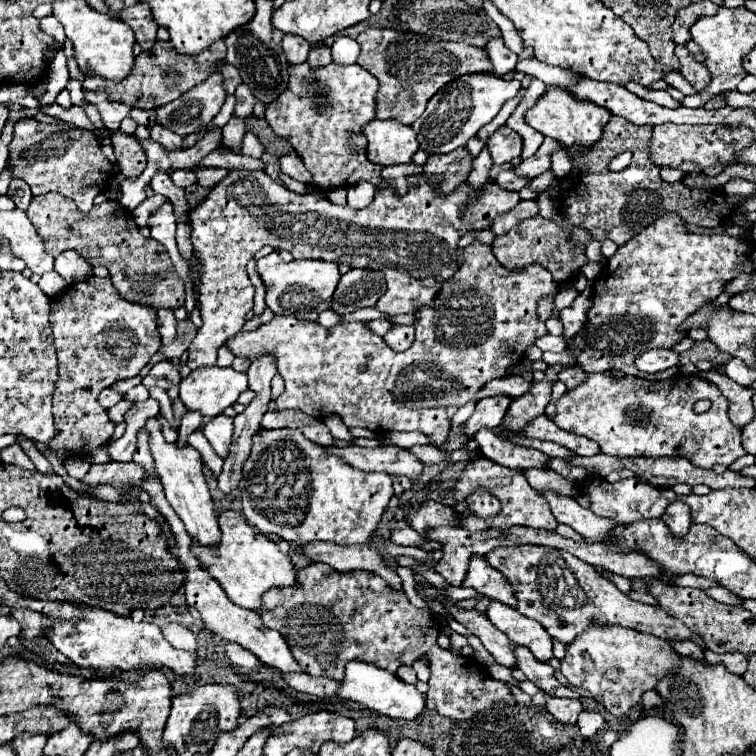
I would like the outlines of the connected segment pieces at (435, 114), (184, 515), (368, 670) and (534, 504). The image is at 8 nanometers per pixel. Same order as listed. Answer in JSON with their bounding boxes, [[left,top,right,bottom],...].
[[412,74,518,156],[146,418,220,552],[340,660,426,720],[454,456,558,532]]

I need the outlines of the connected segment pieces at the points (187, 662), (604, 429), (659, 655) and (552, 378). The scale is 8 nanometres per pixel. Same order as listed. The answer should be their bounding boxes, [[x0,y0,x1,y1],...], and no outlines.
[[48,606,196,676],[554,372,746,468],[560,626,678,718],[502,366,564,432]]

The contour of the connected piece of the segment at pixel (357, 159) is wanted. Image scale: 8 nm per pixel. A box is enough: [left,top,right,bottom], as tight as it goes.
[266,64,382,190]

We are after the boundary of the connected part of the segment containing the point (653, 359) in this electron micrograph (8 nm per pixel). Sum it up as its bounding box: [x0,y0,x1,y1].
[636,348,680,372]

